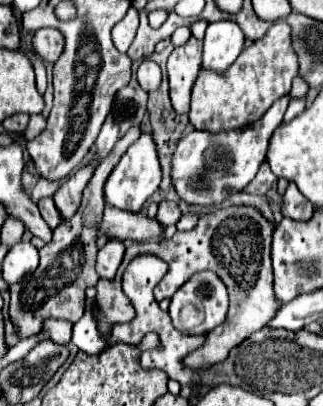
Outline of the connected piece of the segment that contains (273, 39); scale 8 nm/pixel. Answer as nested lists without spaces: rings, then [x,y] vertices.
[[[284,20],[272,24],[264,38],[252,42],[236,62],[224,72],[204,72],[200,70],[196,84],[192,88],[190,124],[196,130],[234,130],[260,120],[274,100],[288,94],[292,80],[298,76],[298,60],[290,42],[290,28]]]

